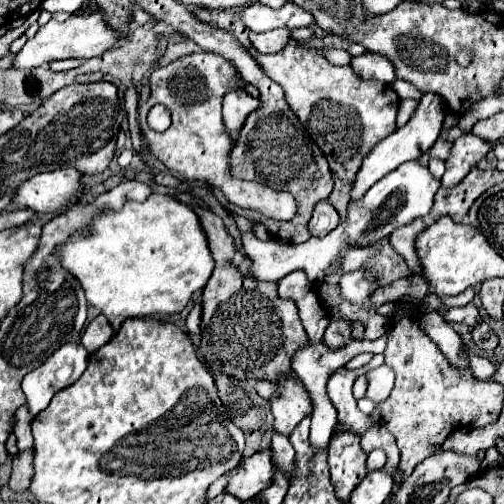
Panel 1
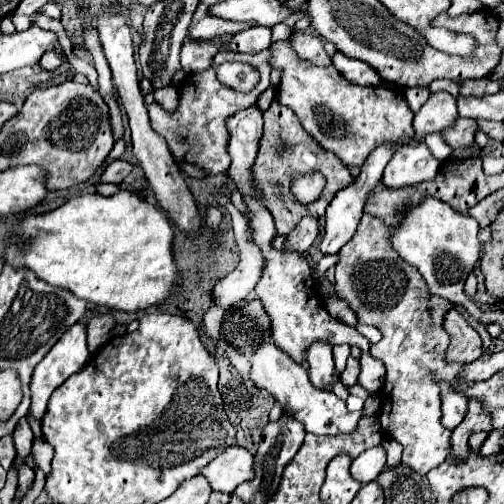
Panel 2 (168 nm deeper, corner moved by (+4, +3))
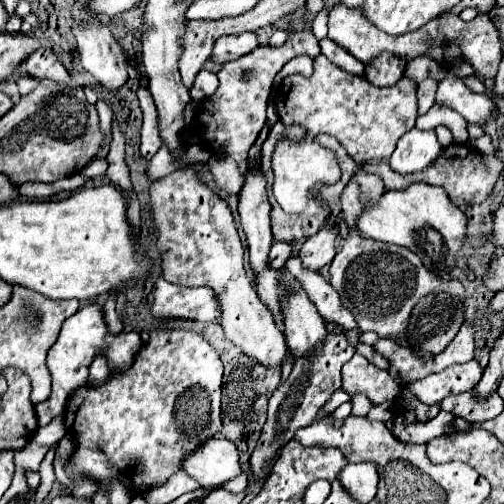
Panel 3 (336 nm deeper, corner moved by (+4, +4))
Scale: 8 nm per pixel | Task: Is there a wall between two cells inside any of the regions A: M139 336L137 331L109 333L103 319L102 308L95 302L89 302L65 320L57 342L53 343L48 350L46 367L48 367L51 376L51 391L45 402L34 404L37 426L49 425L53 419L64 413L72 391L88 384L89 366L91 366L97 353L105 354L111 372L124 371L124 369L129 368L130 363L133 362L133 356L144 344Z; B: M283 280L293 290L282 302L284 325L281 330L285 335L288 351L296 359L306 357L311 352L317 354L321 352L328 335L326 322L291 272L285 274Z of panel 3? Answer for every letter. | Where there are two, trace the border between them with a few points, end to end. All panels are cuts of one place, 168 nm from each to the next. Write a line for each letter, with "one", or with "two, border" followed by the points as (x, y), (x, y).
A: one
B: one

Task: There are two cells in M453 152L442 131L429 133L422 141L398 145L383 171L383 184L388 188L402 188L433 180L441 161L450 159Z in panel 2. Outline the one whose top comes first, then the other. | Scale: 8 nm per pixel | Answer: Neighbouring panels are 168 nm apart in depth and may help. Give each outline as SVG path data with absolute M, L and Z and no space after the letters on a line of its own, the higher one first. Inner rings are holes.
M442 131L429 133L424 137L423 141L425 141L427 147L429 147L429 151L432 151L434 158L437 158L439 161L450 159L451 154L454 152L451 145L447 144L447 141L444 140Z
M425 141L398 145L383 171L382 181L388 188L414 186L433 180L441 161L434 158Z

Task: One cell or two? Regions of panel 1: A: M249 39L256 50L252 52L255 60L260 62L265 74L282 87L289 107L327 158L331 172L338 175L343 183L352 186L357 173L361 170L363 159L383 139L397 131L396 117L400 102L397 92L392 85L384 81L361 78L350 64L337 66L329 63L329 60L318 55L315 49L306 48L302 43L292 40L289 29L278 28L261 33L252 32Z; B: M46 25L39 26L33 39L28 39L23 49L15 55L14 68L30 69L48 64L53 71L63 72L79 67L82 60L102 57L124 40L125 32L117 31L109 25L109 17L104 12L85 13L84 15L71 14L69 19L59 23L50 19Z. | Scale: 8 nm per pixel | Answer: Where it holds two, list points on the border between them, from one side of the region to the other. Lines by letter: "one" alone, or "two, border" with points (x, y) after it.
A: two, border (292, 41), (276, 52), (256, 52)
B: two, border (81, 60), (77, 58), (56, 59), (48, 64)

